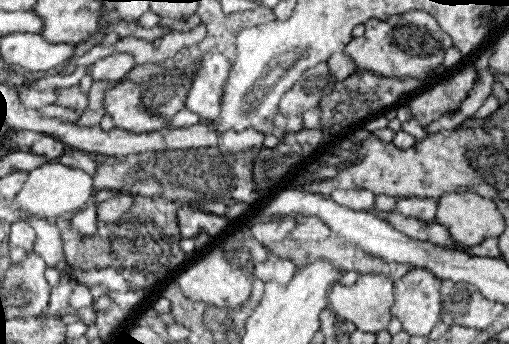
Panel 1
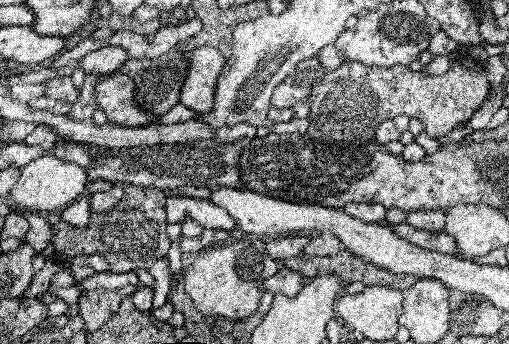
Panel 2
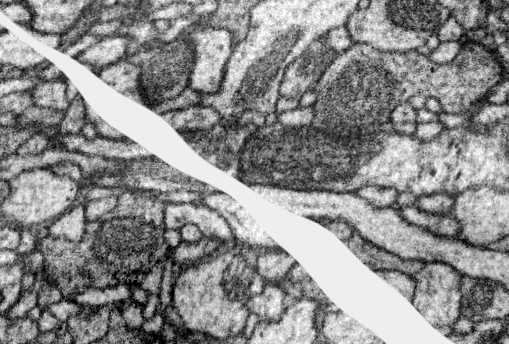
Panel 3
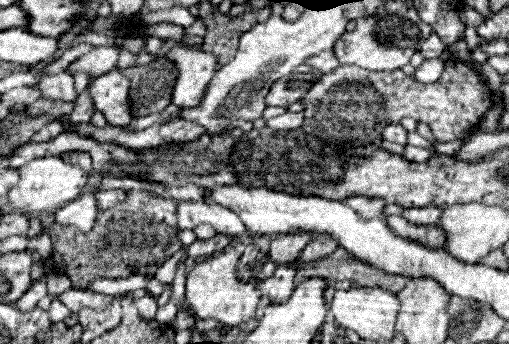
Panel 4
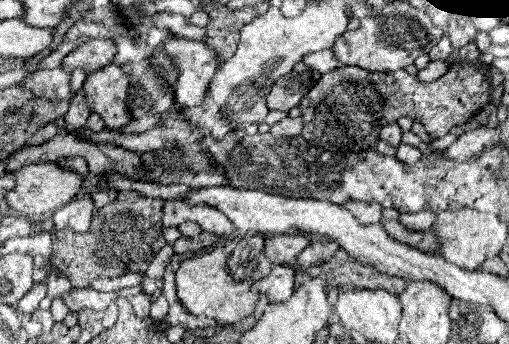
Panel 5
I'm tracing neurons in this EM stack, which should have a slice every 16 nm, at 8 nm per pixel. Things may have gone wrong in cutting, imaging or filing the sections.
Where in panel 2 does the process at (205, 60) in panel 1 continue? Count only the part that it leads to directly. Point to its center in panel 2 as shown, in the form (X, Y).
(203, 64)

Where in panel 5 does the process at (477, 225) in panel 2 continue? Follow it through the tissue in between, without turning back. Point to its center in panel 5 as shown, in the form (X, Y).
(467, 238)

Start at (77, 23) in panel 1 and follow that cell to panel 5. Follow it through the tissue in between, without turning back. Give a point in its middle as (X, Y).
(44, 0)

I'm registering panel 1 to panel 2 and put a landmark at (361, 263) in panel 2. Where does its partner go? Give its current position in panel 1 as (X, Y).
(350, 251)

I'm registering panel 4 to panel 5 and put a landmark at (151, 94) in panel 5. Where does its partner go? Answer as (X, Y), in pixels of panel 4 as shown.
(148, 97)

